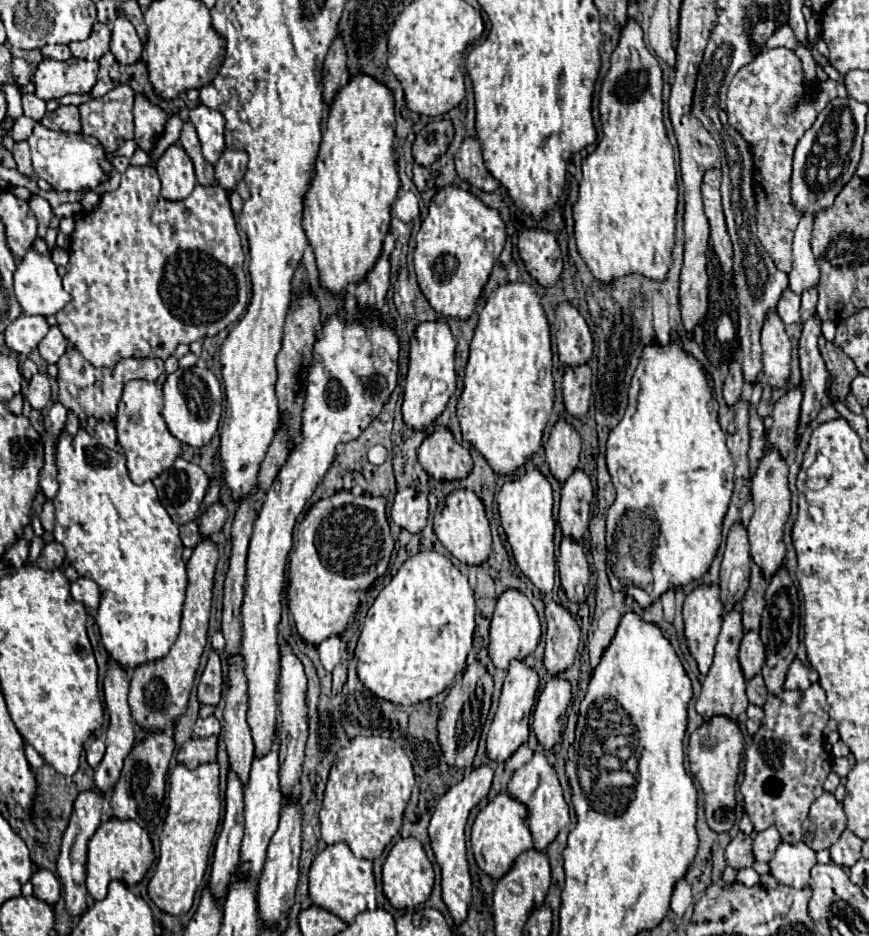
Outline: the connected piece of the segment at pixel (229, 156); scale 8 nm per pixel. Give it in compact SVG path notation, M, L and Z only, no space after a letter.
M226 149L220 161L216 163L216 181L220 187L224 187L228 193L236 189L238 181L244 177L244 169L248 163L248 155L244 151Z

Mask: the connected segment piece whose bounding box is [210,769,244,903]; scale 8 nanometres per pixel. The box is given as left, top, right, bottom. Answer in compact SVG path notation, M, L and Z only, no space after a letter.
M230 769L228 771L228 789L226 789L226 813L224 813L222 831L216 839L212 875L210 875L210 887L220 903L228 889L230 877L240 861L240 843L242 843L242 835L244 835L242 789L244 789L242 781Z

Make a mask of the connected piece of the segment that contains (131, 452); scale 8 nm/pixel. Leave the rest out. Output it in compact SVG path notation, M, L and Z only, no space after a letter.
M134 379L124 385L124 393L118 405L116 431L118 443L126 455L128 475L136 485L142 485L144 481L154 479L162 471L170 469L176 457L182 453L182 443L168 431L168 425L162 417L162 389L156 383Z

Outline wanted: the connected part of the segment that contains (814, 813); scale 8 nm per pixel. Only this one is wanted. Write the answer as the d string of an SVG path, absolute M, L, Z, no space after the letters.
M824 793L810 807L810 817L804 821L802 843L810 849L822 851L830 849L846 829L846 815L842 805L834 799L832 793Z

